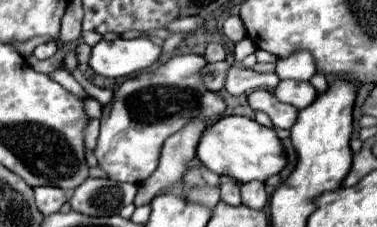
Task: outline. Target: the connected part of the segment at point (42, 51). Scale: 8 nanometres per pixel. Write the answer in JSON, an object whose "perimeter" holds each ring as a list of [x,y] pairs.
{"perimeter":[[[54,41],[42,43],[34,49],[34,57],[38,57],[38,59],[50,59],[54,53],[56,53],[56,43]]]}

